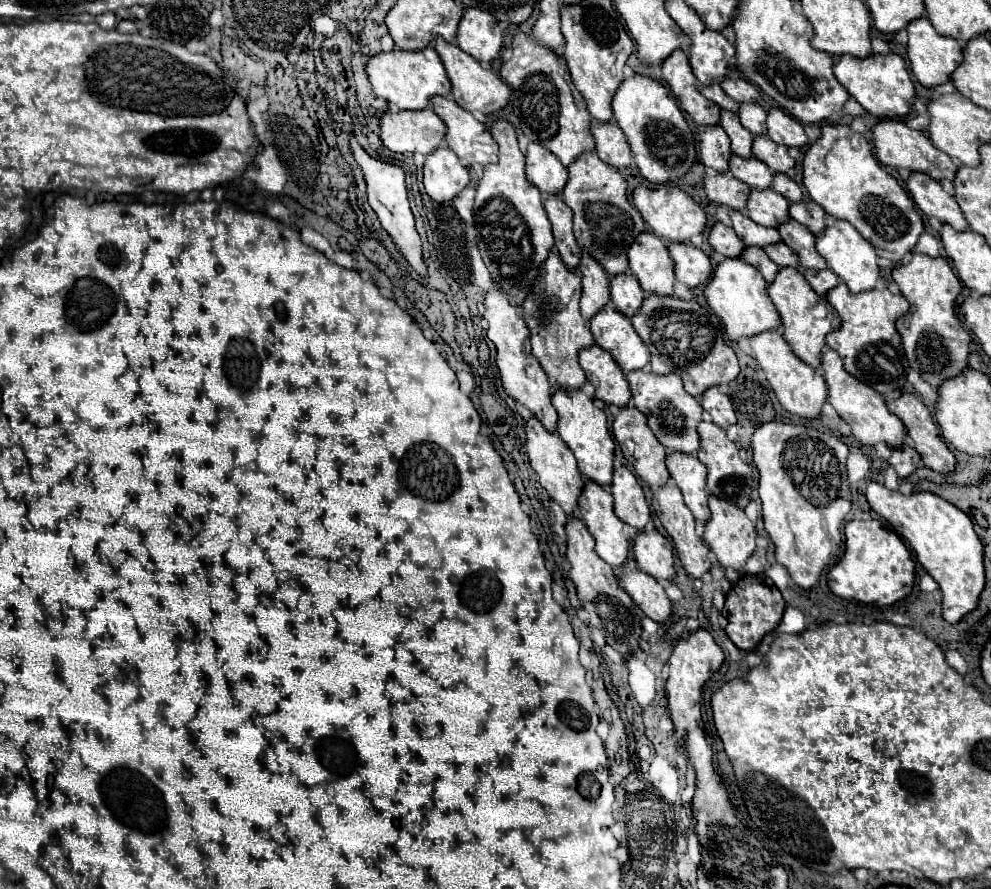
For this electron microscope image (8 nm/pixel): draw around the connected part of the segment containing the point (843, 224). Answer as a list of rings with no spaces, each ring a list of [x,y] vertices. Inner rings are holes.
[[[839,219],[835,225],[825,227],[823,233],[815,237],[815,247],[817,247],[817,253],[827,261],[827,267],[831,267],[847,283],[851,293],[869,291],[877,285],[877,279],[881,277],[879,265],[877,265],[877,255],[873,251],[871,243],[865,241],[847,221]]]

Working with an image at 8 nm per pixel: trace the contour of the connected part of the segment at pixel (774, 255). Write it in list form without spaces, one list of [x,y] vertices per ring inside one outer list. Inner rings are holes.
[[[783,241],[781,243],[771,243],[769,247],[765,247],[765,253],[779,267],[797,267],[797,255]]]

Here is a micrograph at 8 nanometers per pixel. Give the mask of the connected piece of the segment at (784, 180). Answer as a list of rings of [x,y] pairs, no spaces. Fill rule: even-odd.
[[[775,173],[773,175],[773,189],[777,193],[781,193],[783,197],[787,197],[789,201],[803,201],[801,187],[791,177],[787,177],[785,173]]]

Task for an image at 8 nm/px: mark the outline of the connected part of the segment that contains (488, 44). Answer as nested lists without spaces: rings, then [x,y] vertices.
[[[467,7],[459,23],[457,45],[477,61],[491,63],[501,51],[503,31],[491,13]]]

